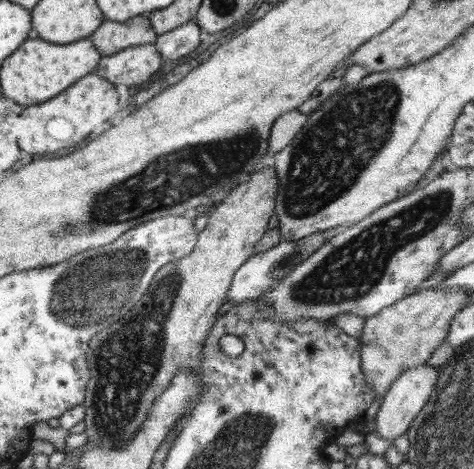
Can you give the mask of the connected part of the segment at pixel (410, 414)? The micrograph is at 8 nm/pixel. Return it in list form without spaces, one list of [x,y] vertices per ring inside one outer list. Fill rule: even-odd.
[[[424,363],[420,364],[420,366],[412,366],[412,368],[404,370],[392,382],[392,386],[390,386],[387,394],[384,396],[384,401],[380,405],[374,420],[376,423],[375,433],[382,441],[392,442],[407,432],[416,419],[416,415],[422,410],[422,407],[428,401],[428,397],[434,391],[439,375],[439,368],[434,368],[434,366]]]

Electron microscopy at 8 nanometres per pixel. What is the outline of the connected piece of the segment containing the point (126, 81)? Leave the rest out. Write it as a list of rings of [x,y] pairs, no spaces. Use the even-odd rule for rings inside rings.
[[[156,43],[133,46],[112,56],[106,55],[95,74],[108,78],[117,86],[127,85],[132,91],[148,82],[164,66],[164,57]]]

